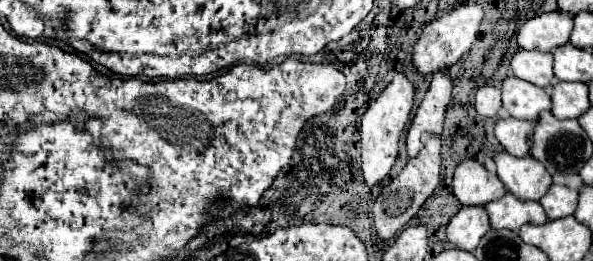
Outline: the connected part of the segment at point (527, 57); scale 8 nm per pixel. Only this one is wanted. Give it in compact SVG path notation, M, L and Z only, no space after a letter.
M519 49L511 59L511 69L515 77L521 77L537 87L549 87L553 81L553 55L537 49Z

